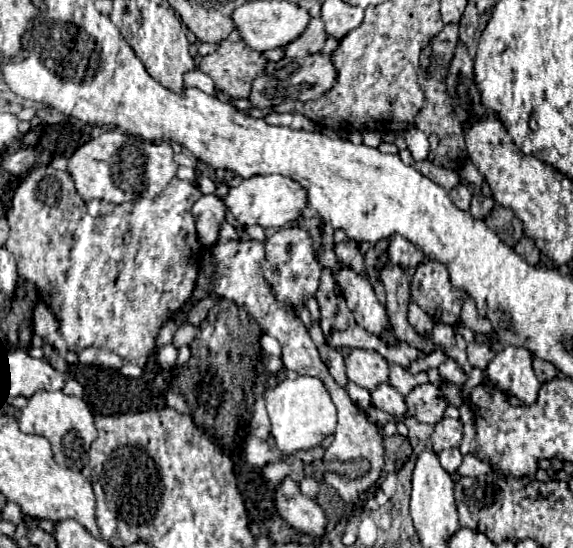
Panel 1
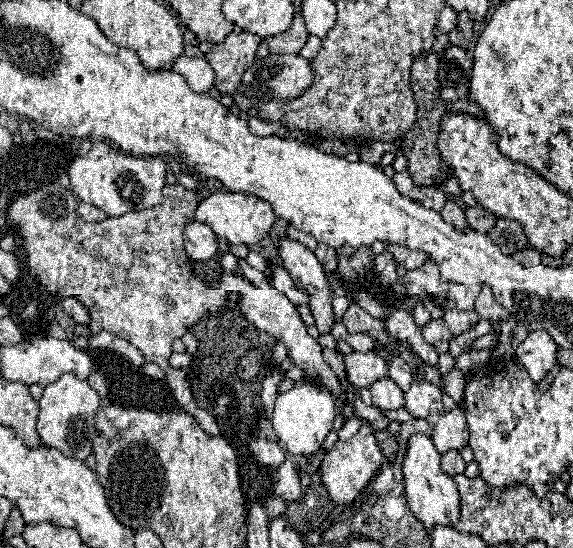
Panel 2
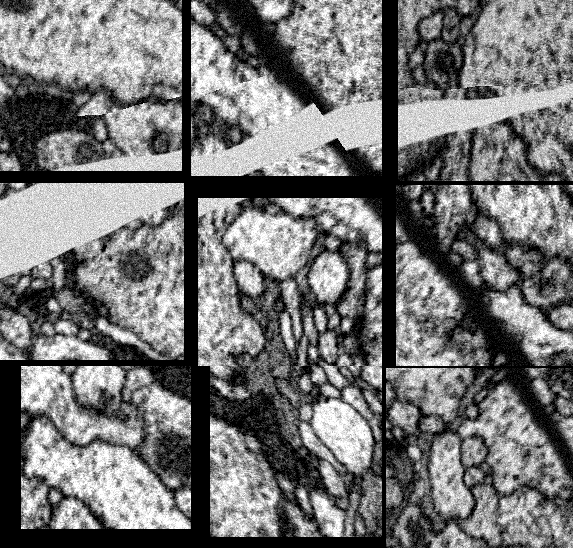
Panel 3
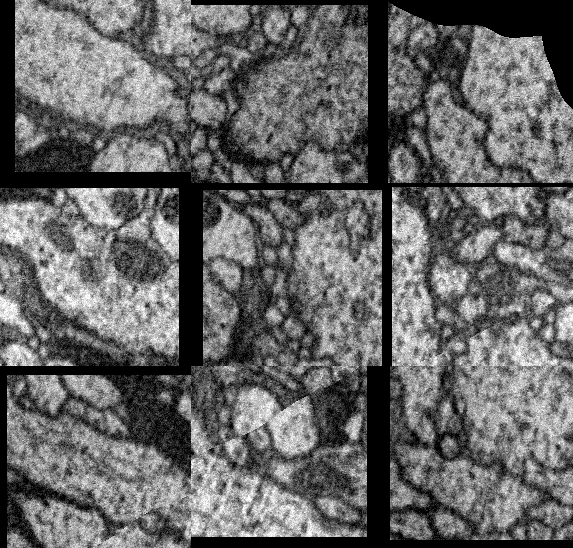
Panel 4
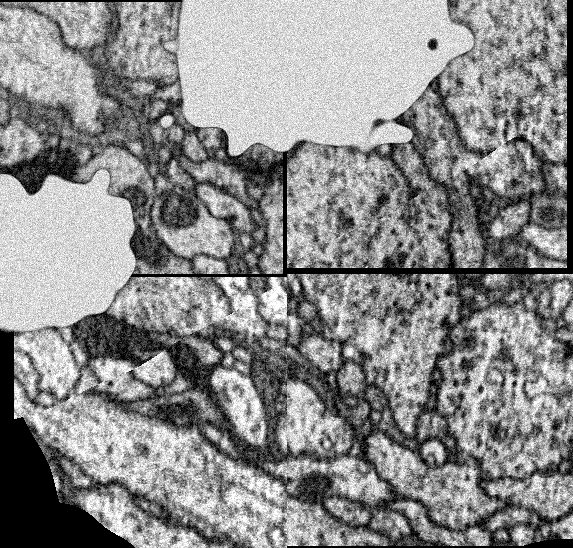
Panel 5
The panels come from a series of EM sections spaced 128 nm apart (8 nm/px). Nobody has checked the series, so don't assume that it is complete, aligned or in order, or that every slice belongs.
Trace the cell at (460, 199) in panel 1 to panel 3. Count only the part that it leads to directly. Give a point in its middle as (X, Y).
(497, 272)

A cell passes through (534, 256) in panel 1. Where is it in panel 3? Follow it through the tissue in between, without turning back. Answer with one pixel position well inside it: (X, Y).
(564, 316)

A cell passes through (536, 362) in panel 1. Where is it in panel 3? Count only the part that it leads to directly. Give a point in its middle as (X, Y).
(565, 408)

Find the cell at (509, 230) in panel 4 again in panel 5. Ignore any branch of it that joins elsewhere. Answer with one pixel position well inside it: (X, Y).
(549, 212)

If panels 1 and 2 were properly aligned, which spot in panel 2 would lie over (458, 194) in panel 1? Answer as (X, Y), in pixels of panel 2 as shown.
(446, 204)

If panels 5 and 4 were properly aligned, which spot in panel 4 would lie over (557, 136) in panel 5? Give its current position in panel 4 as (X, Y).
(543, 154)

